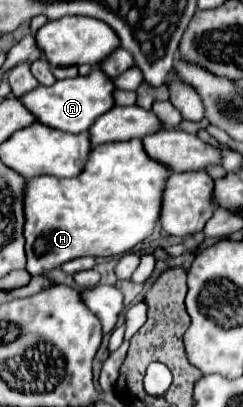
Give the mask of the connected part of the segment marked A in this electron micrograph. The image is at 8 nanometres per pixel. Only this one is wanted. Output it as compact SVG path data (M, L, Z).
M94 68L88 76L58 80L52 86L36 86L34 90L22 94L18 100L44 126L78 134L78 132L86 132L90 128L90 122L94 122L94 118L102 116L114 106L112 90L114 90L112 78L108 78L102 70Z

